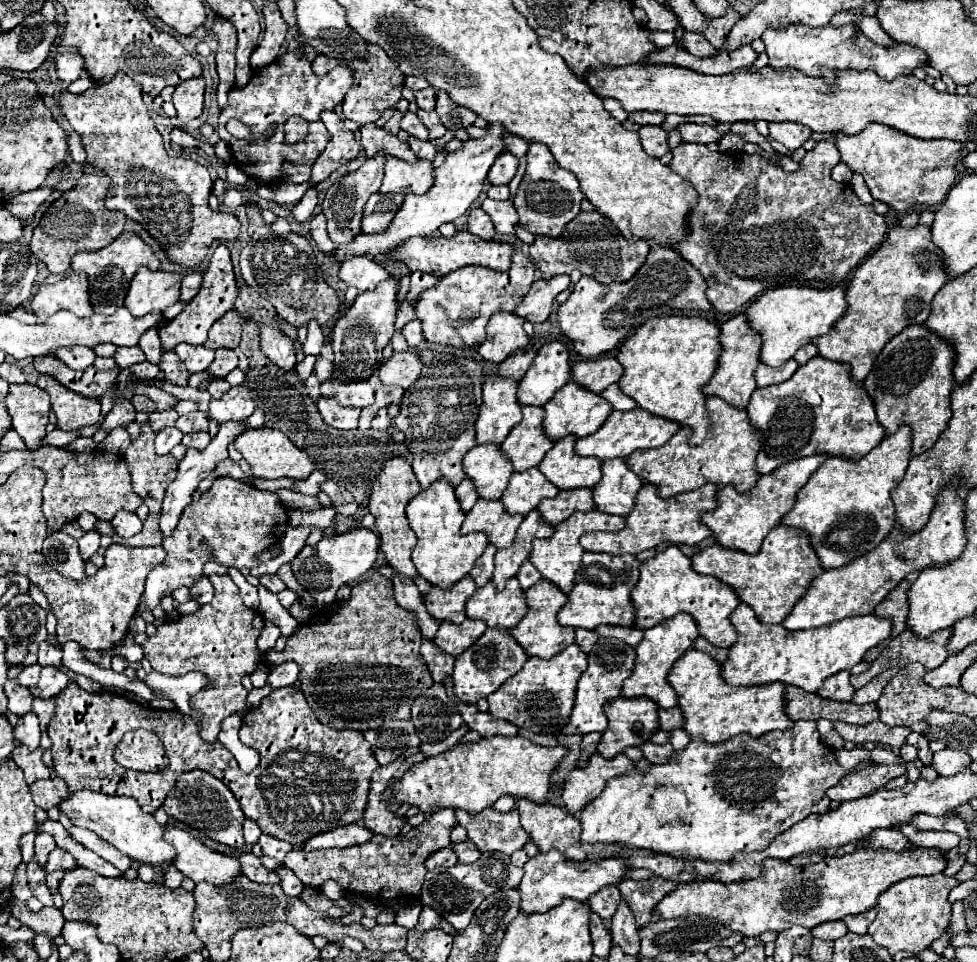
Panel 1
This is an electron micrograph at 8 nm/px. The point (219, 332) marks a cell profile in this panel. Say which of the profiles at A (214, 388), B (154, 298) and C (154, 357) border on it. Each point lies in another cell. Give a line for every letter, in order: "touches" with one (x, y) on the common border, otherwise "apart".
A: apart
B: apart
C: apart

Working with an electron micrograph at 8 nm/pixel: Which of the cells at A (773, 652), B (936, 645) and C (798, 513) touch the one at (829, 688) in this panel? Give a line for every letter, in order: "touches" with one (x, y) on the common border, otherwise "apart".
A: touches (830, 676)
B: touches (851, 682)
C: apart

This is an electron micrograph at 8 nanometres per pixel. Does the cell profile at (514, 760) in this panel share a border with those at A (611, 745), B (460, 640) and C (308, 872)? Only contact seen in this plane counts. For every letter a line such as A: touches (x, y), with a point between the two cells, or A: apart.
A: apart
B: apart
C: touches (441, 808)

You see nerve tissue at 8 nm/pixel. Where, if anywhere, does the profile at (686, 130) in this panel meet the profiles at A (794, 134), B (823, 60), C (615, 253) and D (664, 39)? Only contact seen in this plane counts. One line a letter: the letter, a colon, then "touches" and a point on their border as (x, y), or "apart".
A: apart
B: apart
C: apart
D: apart

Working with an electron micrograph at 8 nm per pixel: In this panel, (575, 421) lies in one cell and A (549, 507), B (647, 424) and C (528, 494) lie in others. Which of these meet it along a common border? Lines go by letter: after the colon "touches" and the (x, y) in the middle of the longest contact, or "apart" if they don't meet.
A: apart
B: touches (597, 429)
C: apart

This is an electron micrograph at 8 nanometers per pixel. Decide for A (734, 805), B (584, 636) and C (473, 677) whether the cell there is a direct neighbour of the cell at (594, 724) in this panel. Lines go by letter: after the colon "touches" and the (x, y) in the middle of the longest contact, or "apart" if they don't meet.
A: apart
B: touches (593, 645)
C: apart

